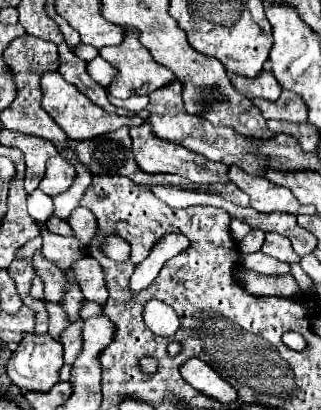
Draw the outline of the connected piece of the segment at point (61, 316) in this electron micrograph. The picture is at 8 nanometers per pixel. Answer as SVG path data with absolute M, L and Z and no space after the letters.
M47 303L47 311L49 311L48 333L57 339L71 325L71 321L67 319L67 313L63 313L63 307L61 305Z

